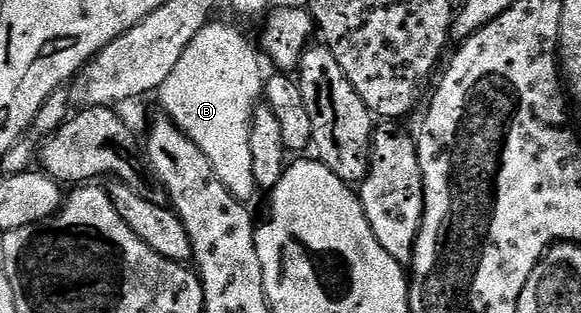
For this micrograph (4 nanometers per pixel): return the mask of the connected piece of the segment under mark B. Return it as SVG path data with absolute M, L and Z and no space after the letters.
M209 21L186 44L182 60L174 64L174 72L160 85L158 97L172 122L206 152L218 180L239 202L248 204L258 194L250 138L256 97L265 93L266 73L260 67L261 55L253 39L251 42L236 26L216 21Z

